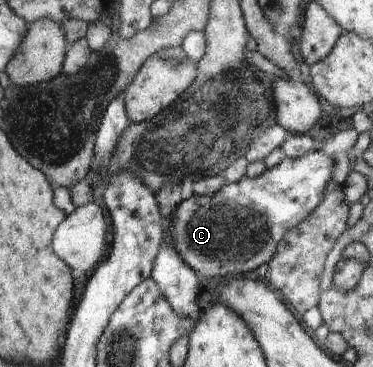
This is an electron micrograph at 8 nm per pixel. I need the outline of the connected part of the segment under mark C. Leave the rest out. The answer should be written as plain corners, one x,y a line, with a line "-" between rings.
314,150
313,152
306,153
303,157
298,157
298,159
285,158
279,165
276,165
276,167
266,169
264,173
256,177
256,179
250,179
250,177
245,176
236,183
226,184
218,193
214,193
214,195
210,195
210,197
194,195
190,197
190,199
182,201
181,205
178,205
178,208
175,210
176,212
173,214
174,221
172,221
172,227
170,227
170,237
174,237
174,245
176,245
174,249
176,249
176,253
182,257
182,261
186,261
188,267
192,267
192,269
198,271
202,277
207,277
208,279
214,279
214,277
228,278
228,275
234,275
234,273
244,274
244,271
252,271
252,269
256,269
258,265
268,263
268,261
273,260
275,249
278,247
278,243
282,241
282,237
284,237
290,229
296,227
306,215
310,215
310,213
320,205
320,201
324,199
324,191
326,191
328,179
332,177
332,165
335,166
335,160
334,163
332,163
330,156
322,155
322,151
320,150

